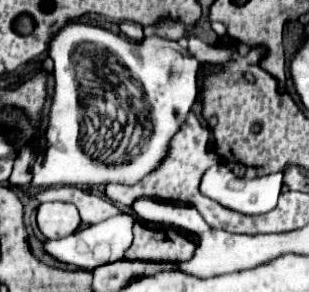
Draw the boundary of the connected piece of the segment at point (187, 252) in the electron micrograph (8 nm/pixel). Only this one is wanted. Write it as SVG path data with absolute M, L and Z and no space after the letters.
M144 224L134 226L134 242L126 252L126 260L158 260L184 262L192 256L192 238L174 228L152 230Z

